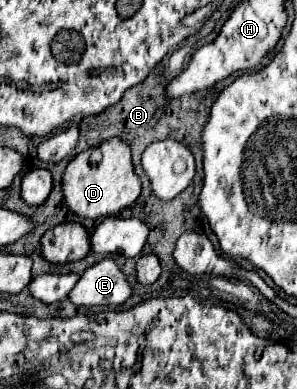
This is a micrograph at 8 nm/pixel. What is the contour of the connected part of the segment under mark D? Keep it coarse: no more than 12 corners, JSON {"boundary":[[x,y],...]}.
{"boundary":[[100,144],[100,166],[84,150],[64,174],[64,200],[80,218],[98,220],[138,200],[132,148]]}

